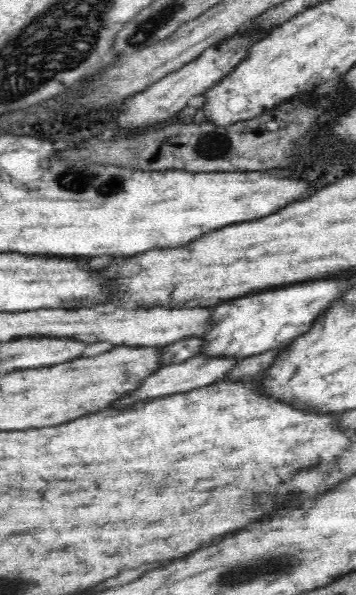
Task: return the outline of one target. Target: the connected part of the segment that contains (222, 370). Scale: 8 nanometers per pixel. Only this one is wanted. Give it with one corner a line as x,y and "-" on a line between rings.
199,353
188,358
185,362
165,365
161,370
153,372
149,378
145,378
147,382
143,382
141,388
139,388
135,394
119,400
117,406
125,406
125,404
129,406
129,404
133,404
133,402
137,402
137,400
149,400
149,398
155,398
155,396
159,398
159,396
167,396
167,394
173,394
173,392
190,392
190,390
196,388
203,388
204,386
221,381
221,378
223,378
231,368
235,368
235,364
239,361
240,360
235,357
213,357

